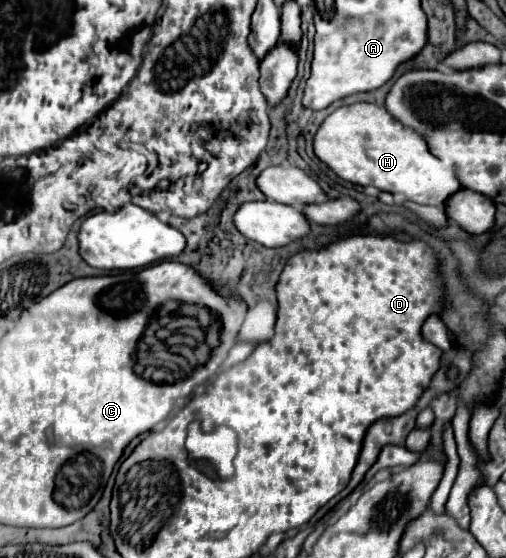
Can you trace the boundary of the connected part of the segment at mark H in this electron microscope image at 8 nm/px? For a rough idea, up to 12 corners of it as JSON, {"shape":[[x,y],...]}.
{"shape":[[384,106],[332,112],[314,152],[340,178],[444,206],[458,168]]}

